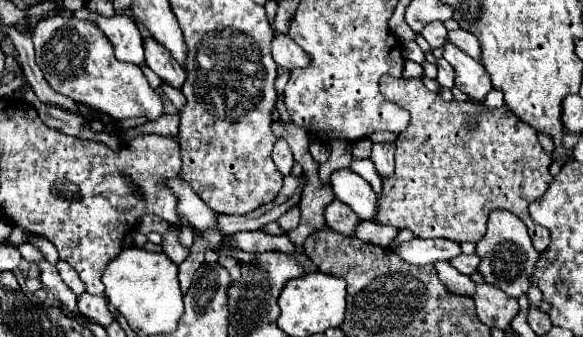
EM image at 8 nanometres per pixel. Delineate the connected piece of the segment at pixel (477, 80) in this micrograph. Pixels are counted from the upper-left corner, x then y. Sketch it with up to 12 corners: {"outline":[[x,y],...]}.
{"outline":[[453,43],[443,59],[457,73],[455,85],[473,101],[485,101],[491,77],[479,61]]}

